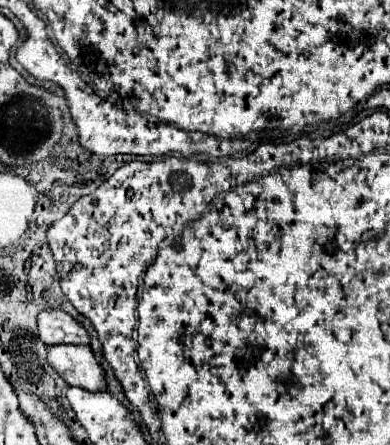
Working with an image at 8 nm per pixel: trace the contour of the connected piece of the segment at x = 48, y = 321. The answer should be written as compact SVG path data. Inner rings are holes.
M45 309L43 313L39 313L37 325L39 325L39 337L45 345L59 345L59 343L89 345L91 343L85 327L61 309Z

